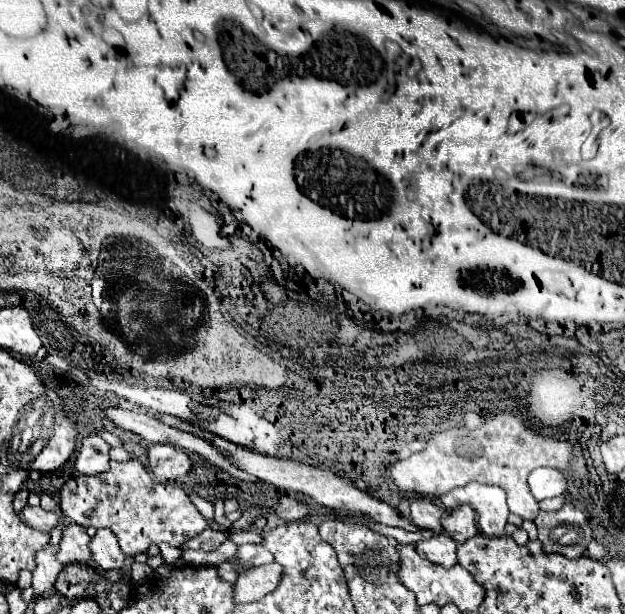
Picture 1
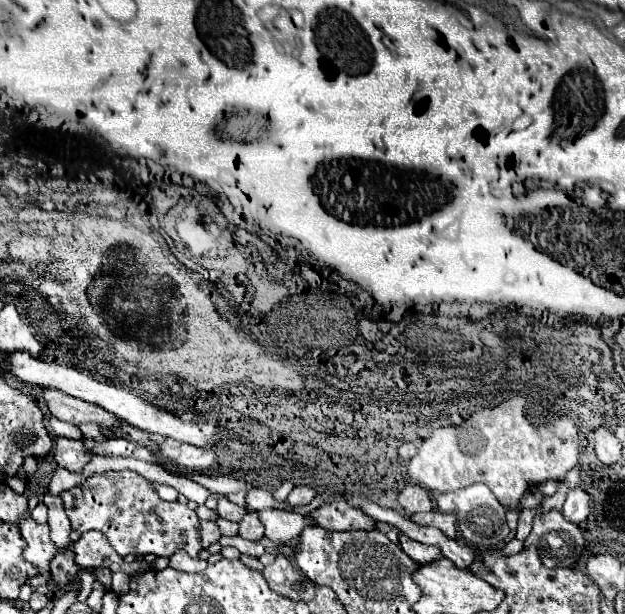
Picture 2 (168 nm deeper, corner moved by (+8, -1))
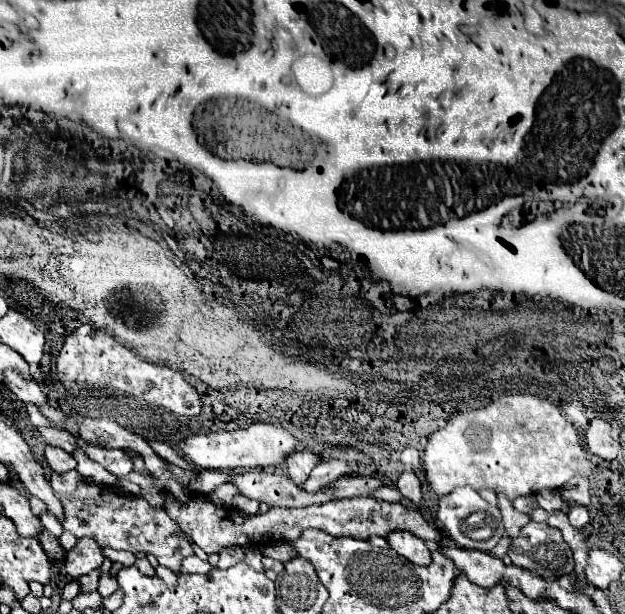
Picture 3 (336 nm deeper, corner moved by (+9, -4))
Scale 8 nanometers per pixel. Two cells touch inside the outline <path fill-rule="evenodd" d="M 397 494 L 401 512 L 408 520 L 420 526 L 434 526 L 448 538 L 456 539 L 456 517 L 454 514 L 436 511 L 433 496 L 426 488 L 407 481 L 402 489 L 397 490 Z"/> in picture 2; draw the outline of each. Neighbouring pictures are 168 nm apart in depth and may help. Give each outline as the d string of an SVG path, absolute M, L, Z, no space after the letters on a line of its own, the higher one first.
M407 481L402 489L397 490L397 494L398 504L404 515L435 510L433 496L422 486Z
M431 510L406 515L408 520L420 526L434 526L441 530L448 538L456 539L458 530L456 528L456 517L454 514L445 514L441 511Z

